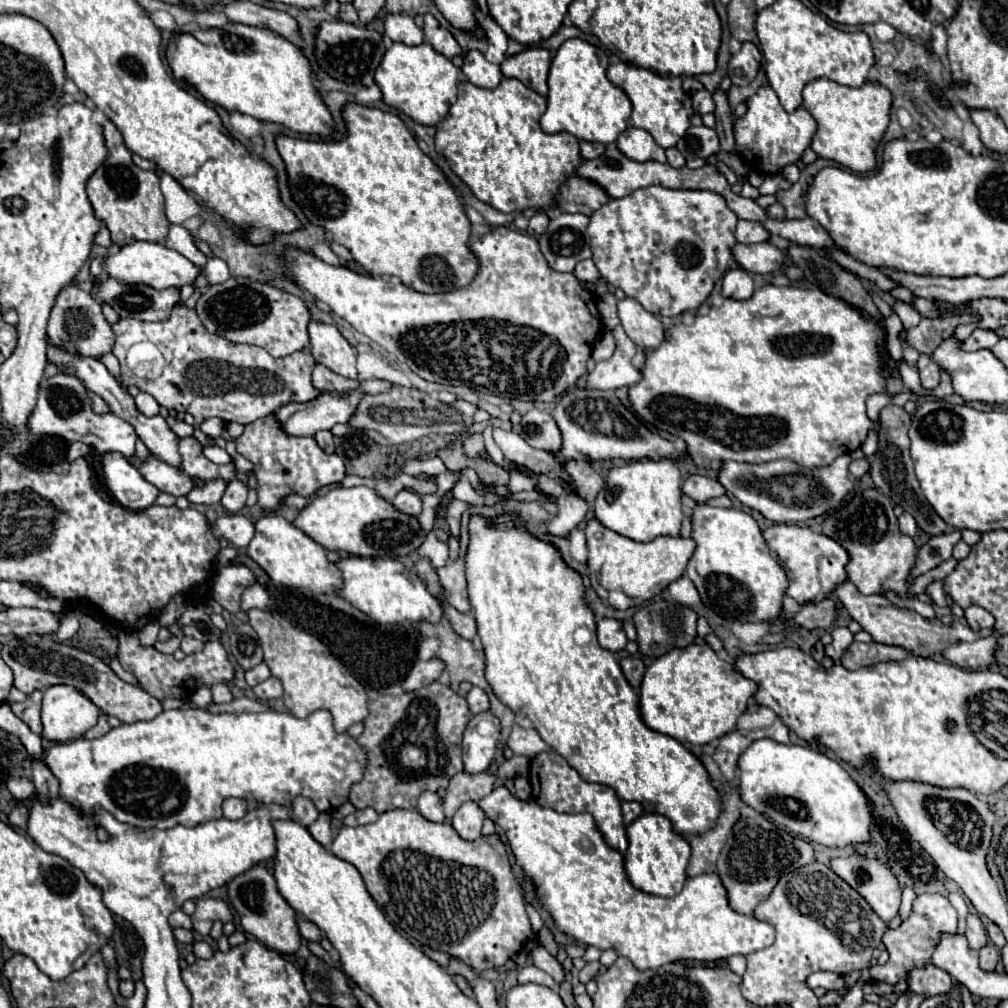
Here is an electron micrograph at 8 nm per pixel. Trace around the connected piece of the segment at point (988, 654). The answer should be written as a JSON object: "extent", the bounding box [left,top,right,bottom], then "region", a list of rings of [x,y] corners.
{"extent":[944,636,996,668],"region":[[[996,636],[978,638],[974,642],[958,642],[944,650],[944,658],[960,668],[988,668],[994,662]]]}

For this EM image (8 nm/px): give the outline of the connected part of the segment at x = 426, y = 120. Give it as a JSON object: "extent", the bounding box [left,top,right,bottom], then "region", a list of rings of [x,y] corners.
{"extent":[374,42,460,126],"region":[[[394,42],[382,56],[382,62],[374,72],[374,80],[380,86],[388,106],[404,112],[416,124],[428,126],[438,126],[438,122],[442,122],[442,118],[448,114],[450,106],[456,102],[456,90],[460,82],[458,68],[448,58],[442,58],[442,54],[438,54],[428,42],[418,46]]]}

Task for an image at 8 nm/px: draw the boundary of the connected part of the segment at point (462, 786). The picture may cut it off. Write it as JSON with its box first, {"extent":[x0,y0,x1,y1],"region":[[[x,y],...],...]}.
{"extent":[444,772,494,820],"region":[[[458,772],[452,780],[450,786],[446,790],[446,798],[444,798],[444,814],[450,820],[454,816],[454,812],[468,800],[478,802],[480,798],[488,796],[494,788],[494,776],[482,772],[482,774],[466,774],[466,772]]]}

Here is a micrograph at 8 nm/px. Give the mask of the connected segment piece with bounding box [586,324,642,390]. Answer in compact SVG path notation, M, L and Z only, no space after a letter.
M620 324L612 332L614 332L620 348L616 350L616 354L612 358L596 364L596 368L588 374L586 388L616 390L622 386L632 386L636 382L640 382L640 378L642 378L640 370L632 364L632 356L636 354L634 342L626 336L626 332Z

